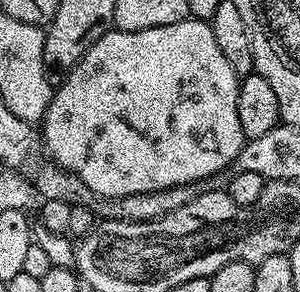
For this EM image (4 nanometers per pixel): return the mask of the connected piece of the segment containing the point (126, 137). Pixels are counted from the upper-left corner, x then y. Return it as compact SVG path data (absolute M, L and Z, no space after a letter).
M189 16L177 24L165 24L165 28L145 28L141 32L125 32L112 28L87 49L83 59L54 87L51 103L41 123L42 149L54 165L76 174L90 190L100 196L144 194L168 190L174 186L202 183L202 178L211 178L214 174L221 173L227 165L230 167L243 147L245 139L241 120L237 116L237 92L240 81L240 75L235 74L233 68L229 68L229 60L225 60L225 55L221 53L221 47L217 45L217 36L213 36L210 21Z

